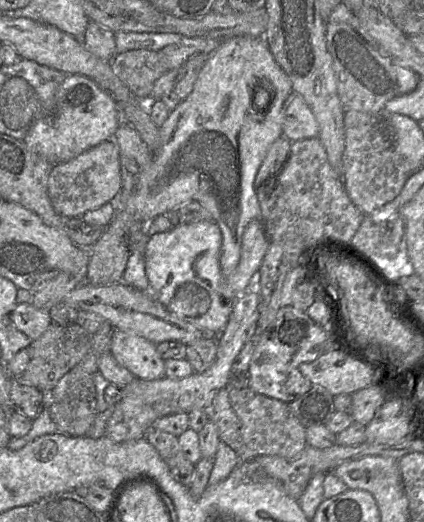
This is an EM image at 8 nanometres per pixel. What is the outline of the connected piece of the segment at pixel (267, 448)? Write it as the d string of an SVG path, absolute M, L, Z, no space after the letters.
M248 341L239 351L230 370L229 400L241 422L242 445L236 452L240 461L250 461L258 456L271 455L285 459L297 459L307 446L305 429L292 414L287 403L259 394L248 388L249 364L254 343Z

